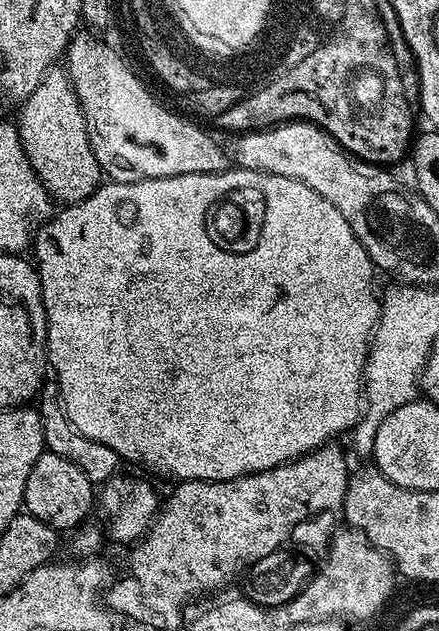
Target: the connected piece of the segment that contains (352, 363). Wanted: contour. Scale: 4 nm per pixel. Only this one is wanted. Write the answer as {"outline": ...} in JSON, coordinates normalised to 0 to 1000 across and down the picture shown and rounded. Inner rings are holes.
{"outline":[[[517,268],[513,271],[485,271],[483,274],[428,274],[401,281],[374,281],[371,284],[330,284],[308,290],[235,288],[196,315],[180,322],[164,322],[139,330],[141,336],[125,339],[121,345],[96,355],[77,368],[73,380],[75,415],[87,425],[91,452],[96,453],[96,488],[105,493],[105,559],[118,594],[132,599],[130,624],[137,628],[141,650],[159,662],[159,670],[191,693],[210,693],[210,699],[228,699],[228,705],[246,705],[269,721],[271,729],[296,734],[317,734],[344,754],[371,753],[394,762],[421,762],[426,759],[481,759],[483,762],[510,762],[535,759],[549,753],[572,753],[585,746],[608,746],[622,740],[636,740],[649,734],[663,734],[688,721],[704,721],[722,708],[745,707],[759,689],[779,689],[806,678],[825,662],[829,650],[829,596],[834,591],[834,559],[838,545],[850,532],[852,520],[861,517],[861,496],[866,474],[852,468],[852,436],[856,425],[852,415],[838,407],[829,388],[802,369],[793,350],[784,350],[774,331],[756,325],[756,319],[738,319],[720,300],[702,300],[683,287],[665,287],[665,281],[638,281],[636,277],[604,277],[599,271],[556,271],[549,268]],[[590,347],[597,355],[588,368],[569,379],[569,353]]]}

